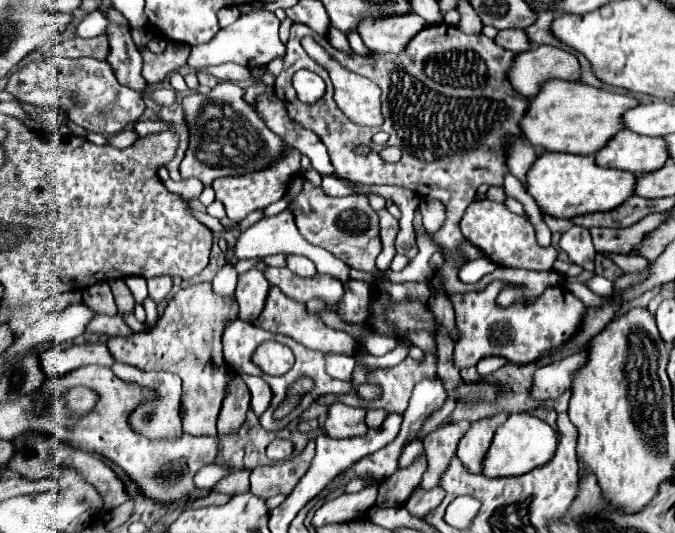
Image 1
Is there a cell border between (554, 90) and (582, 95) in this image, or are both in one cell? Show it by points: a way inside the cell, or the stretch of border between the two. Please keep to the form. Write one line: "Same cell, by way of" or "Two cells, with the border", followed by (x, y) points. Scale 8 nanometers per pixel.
Same cell, by way of (569, 102)

